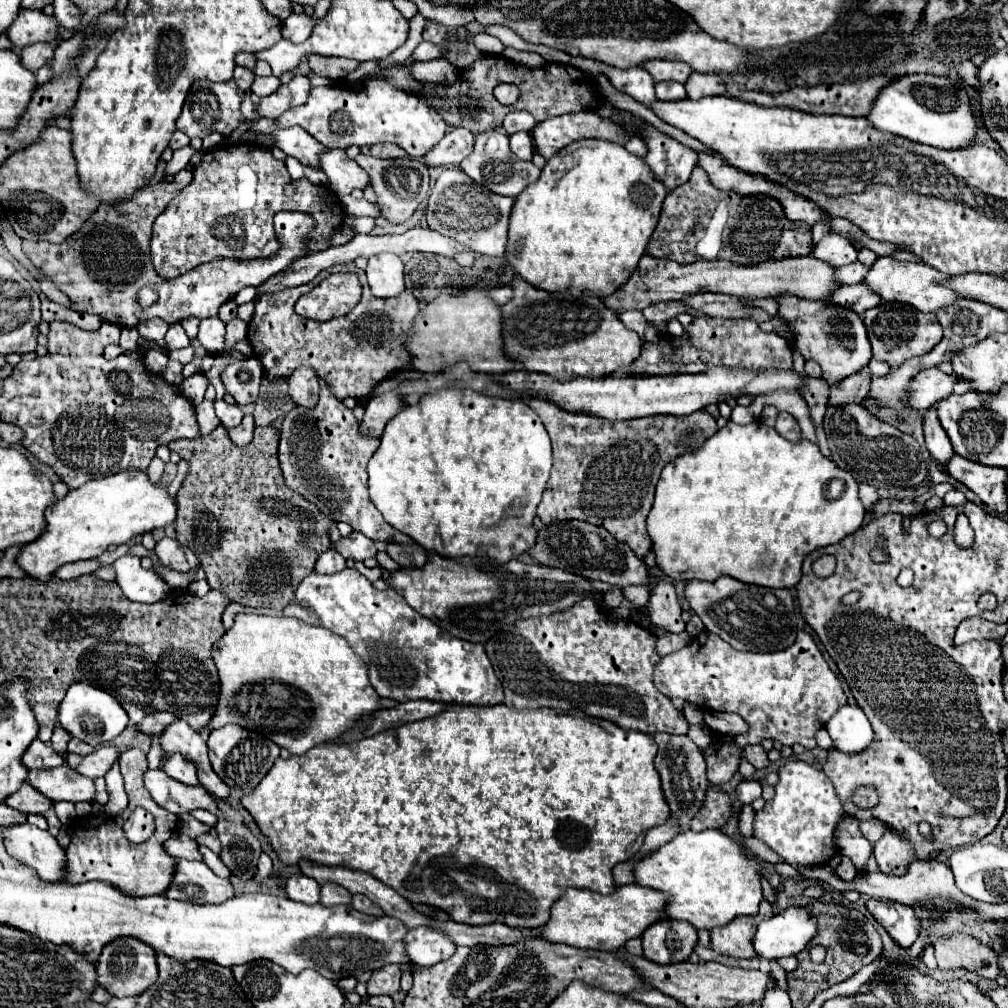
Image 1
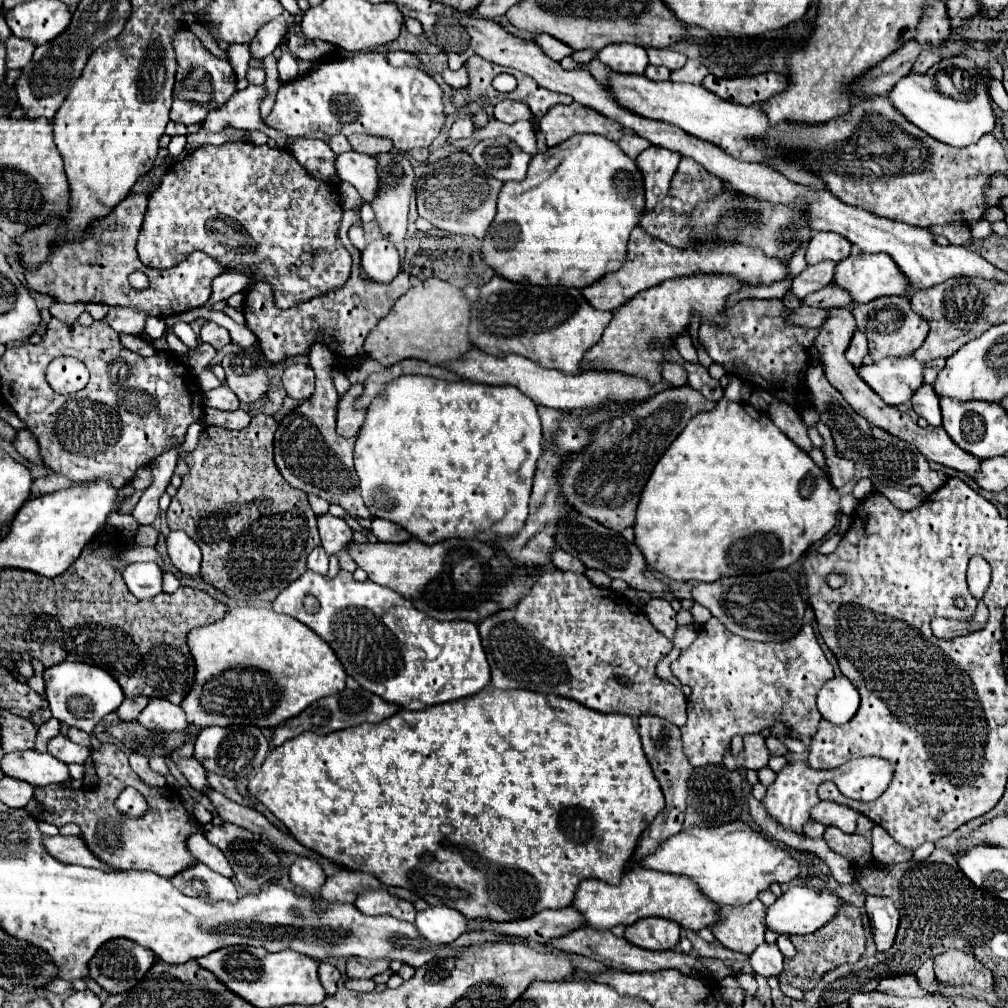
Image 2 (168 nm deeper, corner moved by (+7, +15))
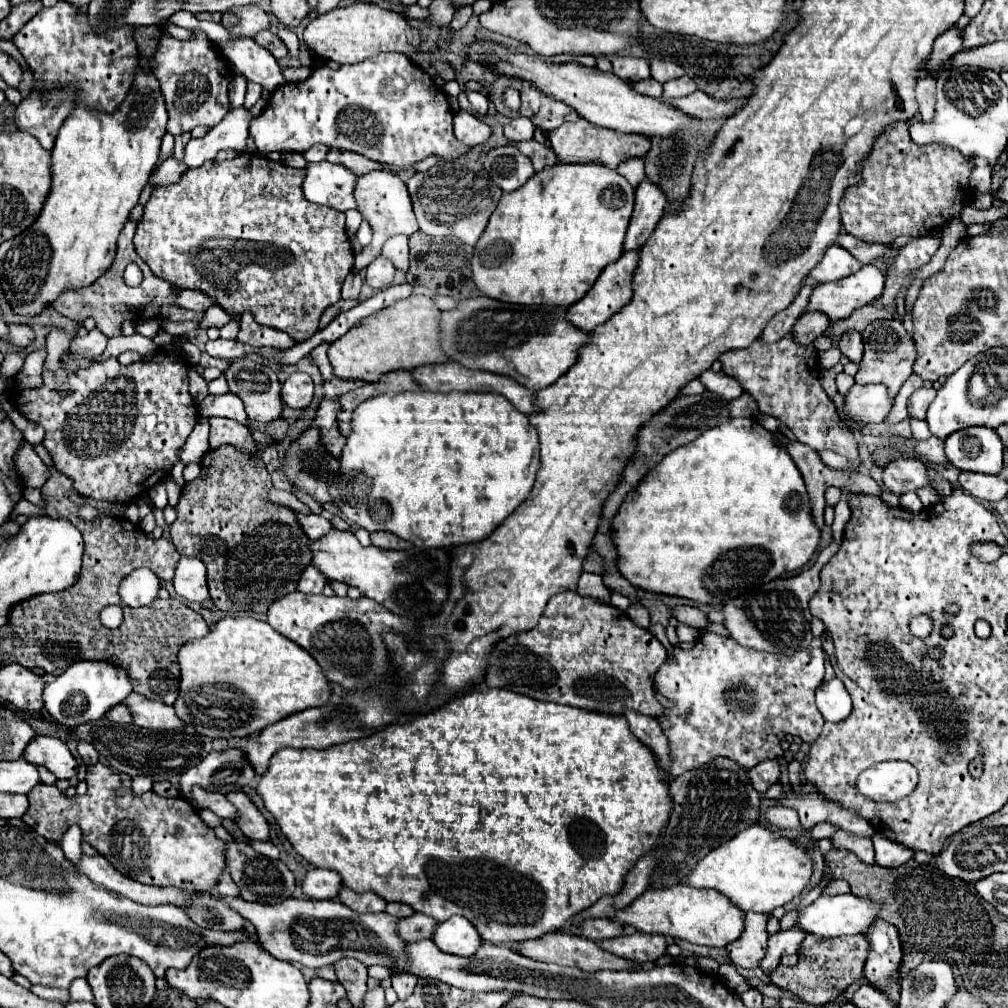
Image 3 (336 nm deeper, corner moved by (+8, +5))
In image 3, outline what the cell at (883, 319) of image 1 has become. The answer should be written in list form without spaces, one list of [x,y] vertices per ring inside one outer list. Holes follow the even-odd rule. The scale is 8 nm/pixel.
[[[881,320],[881,322],[871,322],[863,332],[863,360],[859,362],[859,370],[855,374],[857,384],[883,384],[889,390],[889,398],[895,398],[901,384],[913,374],[913,362],[917,358],[917,348],[913,340],[907,336],[903,324],[895,320]]]

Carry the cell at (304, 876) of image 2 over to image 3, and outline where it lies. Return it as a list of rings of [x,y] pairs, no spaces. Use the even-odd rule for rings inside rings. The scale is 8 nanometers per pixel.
[[[311,868],[303,880],[303,892],[309,898],[337,898],[337,890],[341,890],[341,876],[333,870]]]

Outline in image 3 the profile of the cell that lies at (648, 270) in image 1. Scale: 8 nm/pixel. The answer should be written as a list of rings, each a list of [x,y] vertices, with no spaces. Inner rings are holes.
[[[639,250],[633,252],[625,252],[617,262],[609,264],[601,276],[597,278],[597,282],[593,284],[593,288],[573,306],[567,308],[567,320],[569,324],[573,324],[575,328],[583,330],[583,332],[591,332],[595,326],[607,322],[611,318],[611,314],[619,312],[631,298],[633,298],[633,290],[631,290],[631,276],[637,268],[637,260],[639,260]]]

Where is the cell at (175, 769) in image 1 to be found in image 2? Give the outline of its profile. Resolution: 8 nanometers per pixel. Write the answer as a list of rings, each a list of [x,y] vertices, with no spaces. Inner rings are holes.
[[[194,756],[190,758],[178,758],[178,770],[184,774],[184,778],[190,782],[190,786],[198,792],[202,792],[208,782],[206,782],[206,770],[202,768],[202,764],[198,764],[198,760],[194,760]]]

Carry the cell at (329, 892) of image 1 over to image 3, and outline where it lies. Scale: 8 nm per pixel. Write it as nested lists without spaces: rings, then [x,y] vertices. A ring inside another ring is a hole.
[[[343,888],[339,892],[339,900],[343,904],[347,904],[351,910],[359,912],[359,914],[365,914],[365,912],[383,912],[387,902],[383,902],[381,896],[373,894],[373,892],[363,892],[363,894],[357,894],[349,888]]]

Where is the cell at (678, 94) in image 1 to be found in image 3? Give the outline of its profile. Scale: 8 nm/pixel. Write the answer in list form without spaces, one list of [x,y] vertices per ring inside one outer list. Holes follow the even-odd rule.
[[[653,78],[635,82],[635,84],[631,84],[631,88],[633,88],[633,90],[641,90],[641,94],[653,96],[653,98],[661,98],[661,94],[663,94],[663,84],[659,84],[659,82],[653,80]]]

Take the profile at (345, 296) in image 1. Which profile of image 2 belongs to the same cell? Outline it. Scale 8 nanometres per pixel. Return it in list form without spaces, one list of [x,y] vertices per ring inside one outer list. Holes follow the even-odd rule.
[[[252,142],[202,146],[176,162],[166,172],[162,184],[150,194],[138,238],[138,256],[144,266],[172,268],[190,252],[202,250],[232,270],[250,272],[256,280],[270,282],[274,286],[276,306],[290,308],[342,288],[350,278],[352,256],[336,240],[340,218],[342,204],[338,188],[330,182],[326,186],[324,180],[310,176],[288,150],[270,148],[268,144],[256,146]]]

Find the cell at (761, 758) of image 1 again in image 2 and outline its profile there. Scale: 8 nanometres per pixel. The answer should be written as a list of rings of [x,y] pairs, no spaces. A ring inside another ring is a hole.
[[[748,734],[744,736],[744,750],[733,755],[728,751],[724,756],[724,766],[729,770],[760,770],[768,764],[768,748],[764,744],[764,738],[760,734]]]

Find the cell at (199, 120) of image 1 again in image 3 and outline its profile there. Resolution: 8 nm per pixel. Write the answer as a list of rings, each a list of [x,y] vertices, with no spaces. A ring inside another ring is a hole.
[[[193,30],[193,38],[185,42],[163,32],[157,50],[151,58],[151,66],[153,64],[153,76],[161,84],[161,92],[169,114],[169,134],[179,136],[183,132],[191,132],[195,126],[213,128],[229,112],[231,104],[227,98],[227,86],[231,80],[231,68],[225,68],[223,58],[219,56],[217,48],[213,48],[213,42],[203,30]]]

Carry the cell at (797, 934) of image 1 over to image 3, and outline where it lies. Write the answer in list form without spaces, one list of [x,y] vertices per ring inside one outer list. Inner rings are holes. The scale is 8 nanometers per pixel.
[[[841,894],[841,896],[819,896],[811,906],[807,906],[797,926],[809,934],[821,938],[835,938],[835,936],[851,936],[851,934],[865,934],[869,926],[879,918],[879,902],[859,898],[855,894]]]

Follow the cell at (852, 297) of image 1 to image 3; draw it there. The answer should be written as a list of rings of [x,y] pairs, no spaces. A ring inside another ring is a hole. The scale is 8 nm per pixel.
[[[807,312],[807,314],[799,316],[799,320],[795,322],[791,332],[793,332],[795,342],[801,342],[805,346],[805,344],[813,344],[813,340],[817,336],[825,334],[827,326],[829,326],[829,320],[825,314],[809,314]]]

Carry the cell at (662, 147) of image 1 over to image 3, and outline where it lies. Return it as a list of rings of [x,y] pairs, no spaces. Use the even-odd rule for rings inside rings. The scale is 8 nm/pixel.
[[[643,180],[635,192],[635,210],[627,228],[623,250],[641,250],[653,234],[667,206],[665,194],[649,180]]]

